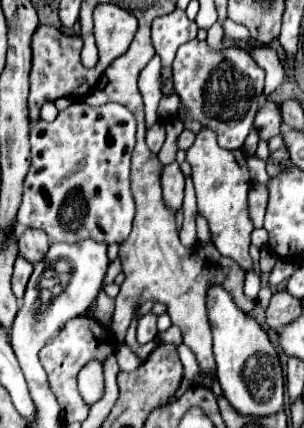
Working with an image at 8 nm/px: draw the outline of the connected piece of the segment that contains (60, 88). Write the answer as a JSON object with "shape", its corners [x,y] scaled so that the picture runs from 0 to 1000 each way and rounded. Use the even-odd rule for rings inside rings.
{"shape":[[[168,61],[122,65],[109,89],[109,159],[102,159],[102,215],[95,215],[102,285],[128,280],[128,257],[148,238],[188,234],[220,220],[234,220],[234,229],[280,229],[319,206],[345,159],[326,150],[313,159],[280,159],[260,136],[266,112],[273,112],[266,84],[220,84]]]}

